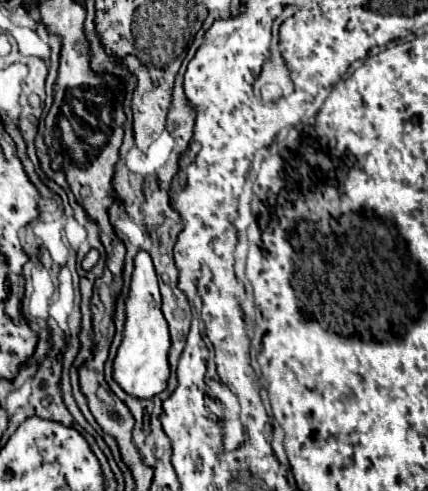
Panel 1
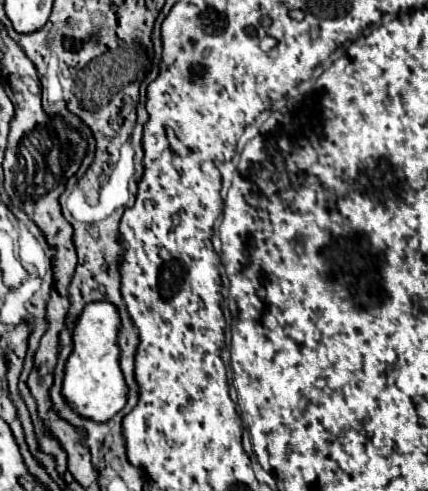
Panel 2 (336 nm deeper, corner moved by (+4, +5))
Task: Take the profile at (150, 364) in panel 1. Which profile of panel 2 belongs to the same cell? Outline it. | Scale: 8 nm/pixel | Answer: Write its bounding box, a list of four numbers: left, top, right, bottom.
[63,302,127,422]

